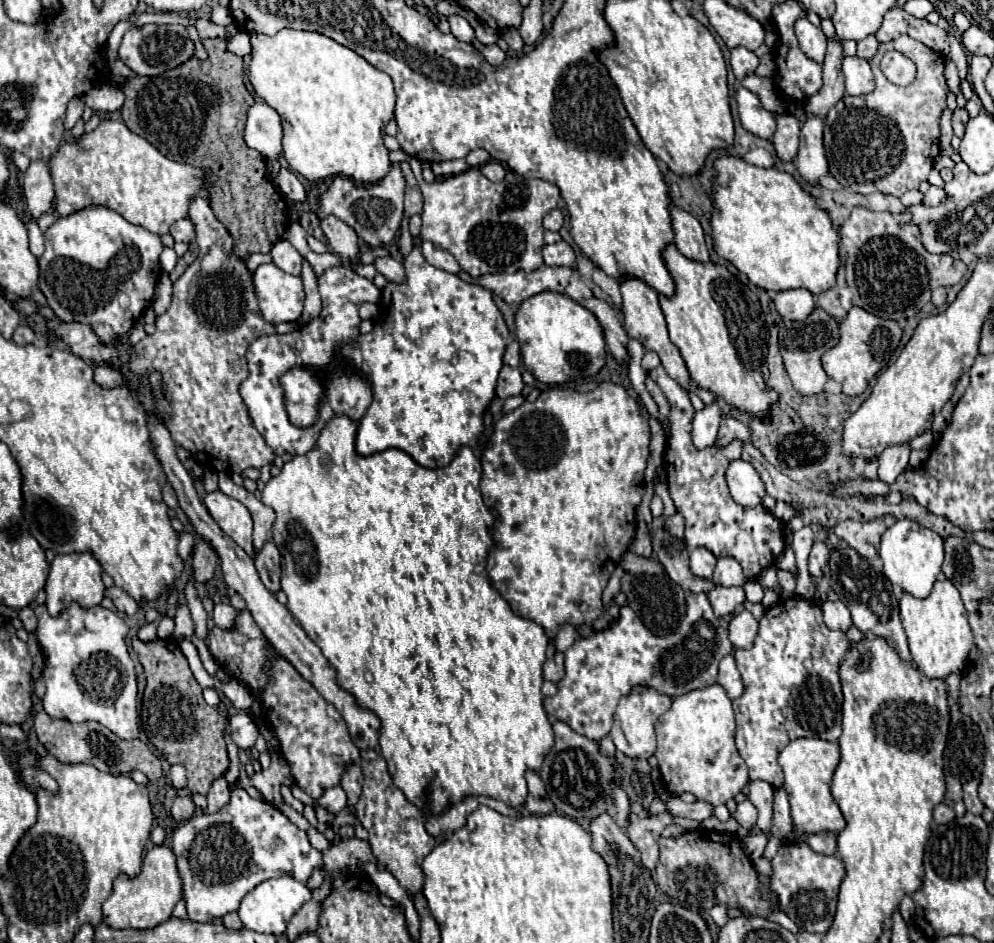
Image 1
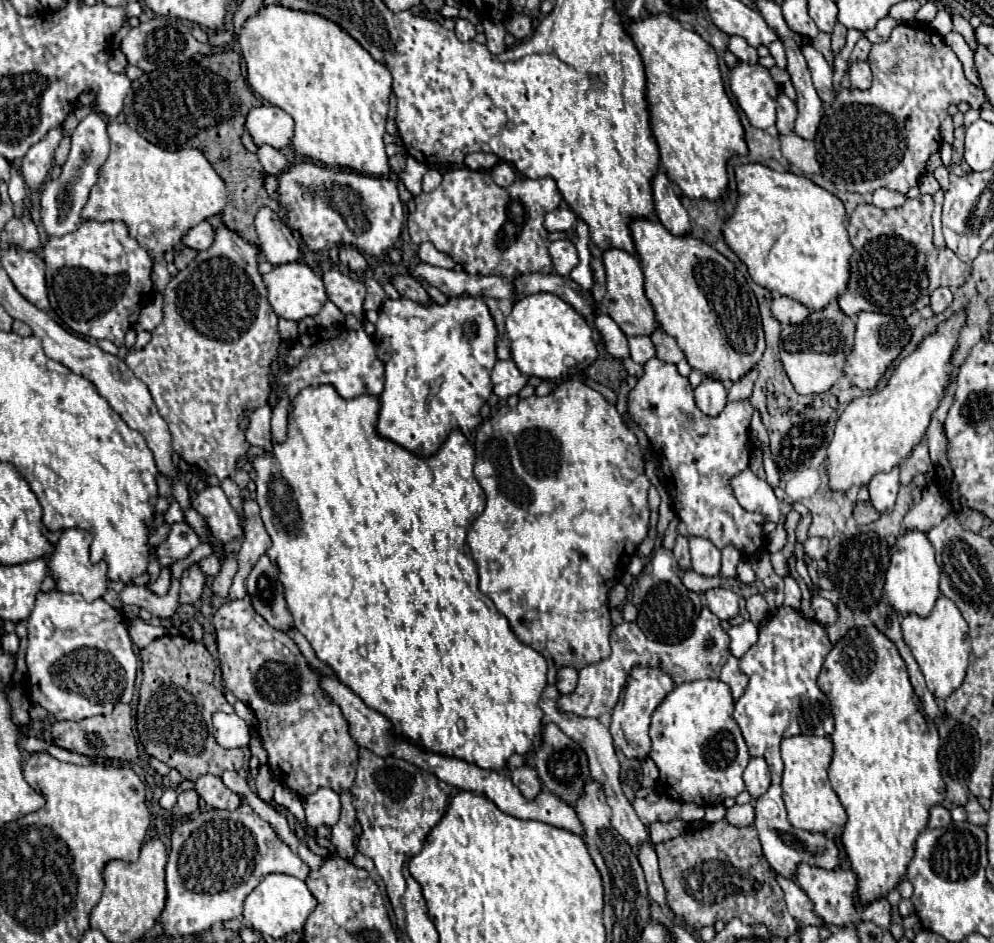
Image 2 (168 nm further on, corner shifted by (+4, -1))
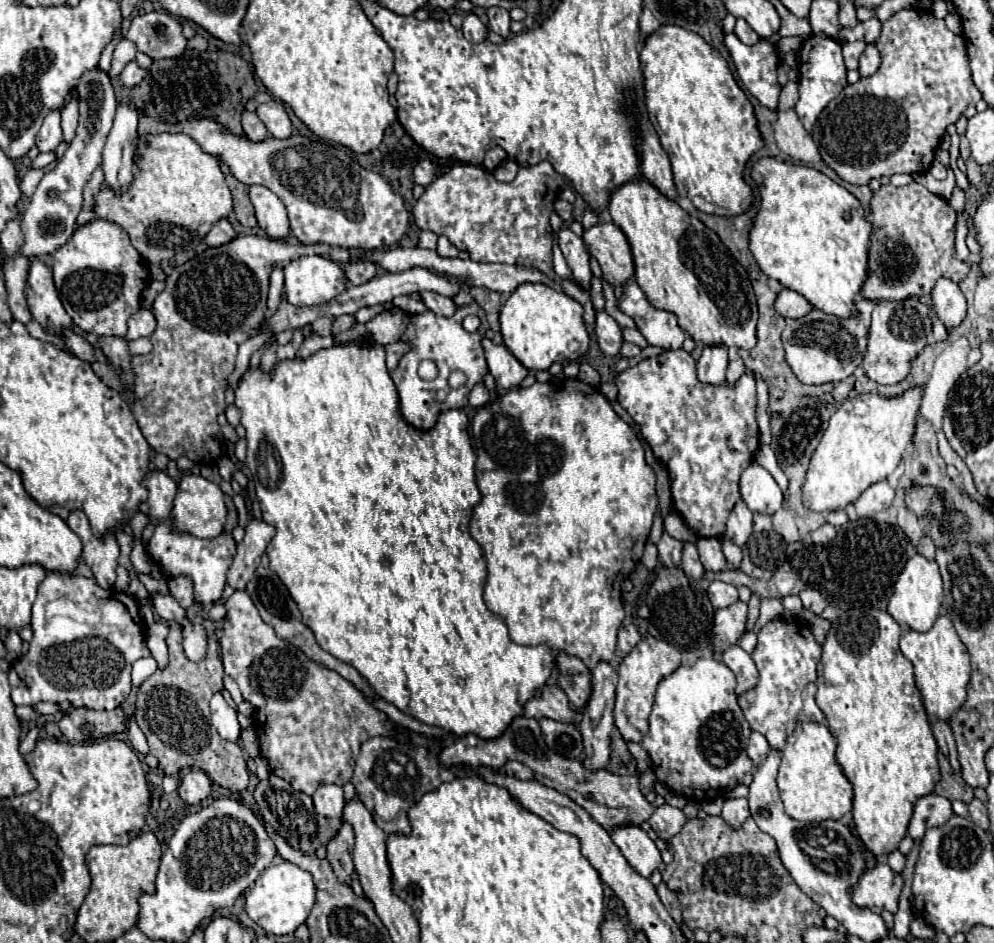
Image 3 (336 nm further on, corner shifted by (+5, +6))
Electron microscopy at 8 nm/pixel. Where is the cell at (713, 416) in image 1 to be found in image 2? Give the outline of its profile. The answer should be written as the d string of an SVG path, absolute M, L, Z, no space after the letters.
M708 377L704 379L696 389L694 389L694 397L696 397L696 405L708 413L708 415L716 415L720 413L720 409L724 409L726 405L726 387L720 379L716 377Z

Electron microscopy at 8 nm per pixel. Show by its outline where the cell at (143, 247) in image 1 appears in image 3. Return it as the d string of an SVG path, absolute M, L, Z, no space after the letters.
M95 220L87 226L79 226L75 234L55 250L51 256L53 262L53 280L59 292L61 304L71 316L71 320L85 332L93 332L97 336L119 336L127 334L127 318L141 308L143 286L149 282L149 270L141 258L141 254L131 246L129 234L115 222Z

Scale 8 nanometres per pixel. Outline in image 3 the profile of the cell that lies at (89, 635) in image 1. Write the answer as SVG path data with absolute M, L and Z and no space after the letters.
M47 572L47 578L37 588L31 628L33 638L29 642L29 652L17 662L21 678L11 680L11 700L17 706L33 706L37 702L71 702L73 708L83 706L91 710L115 710L131 692L131 666L139 658L149 656L149 648L145 644L145 624L139 616L135 598L113 588L103 590L93 578Z

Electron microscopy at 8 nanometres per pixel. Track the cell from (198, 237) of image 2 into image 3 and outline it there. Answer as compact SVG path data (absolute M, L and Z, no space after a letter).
M221 218L221 220L215 222L215 226L207 232L205 244L207 244L207 246L221 246L221 244L227 244L233 236L235 236L235 232L233 232L231 224L229 224L225 218Z

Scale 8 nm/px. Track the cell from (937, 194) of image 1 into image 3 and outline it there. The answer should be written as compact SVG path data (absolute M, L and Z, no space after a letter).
M891 184L881 186L879 192L873 194L867 222L871 222L871 238L869 238L869 262L867 262L867 282L863 282L861 294L867 300L883 302L883 300L907 300L911 296L929 296L935 282L939 278L949 278L953 282L961 282L971 266L961 262L955 254L955 210L943 198L931 194L923 184L909 184L895 188Z

